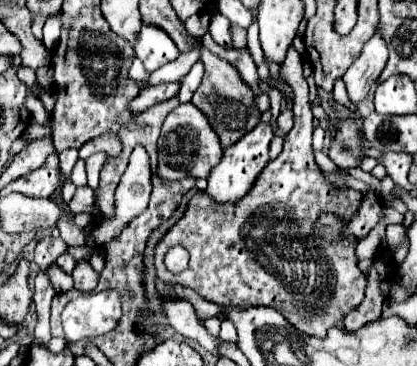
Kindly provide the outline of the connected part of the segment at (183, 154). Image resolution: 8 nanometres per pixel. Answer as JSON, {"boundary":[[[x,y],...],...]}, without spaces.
{"boundary":[[[191,102],[177,106],[173,112],[167,114],[161,140],[159,140],[159,160],[157,160],[157,176],[167,182],[183,180],[187,176],[193,178],[207,178],[207,174],[219,164],[223,156],[223,148],[219,144],[217,134],[211,130],[203,112],[199,112]]]}

